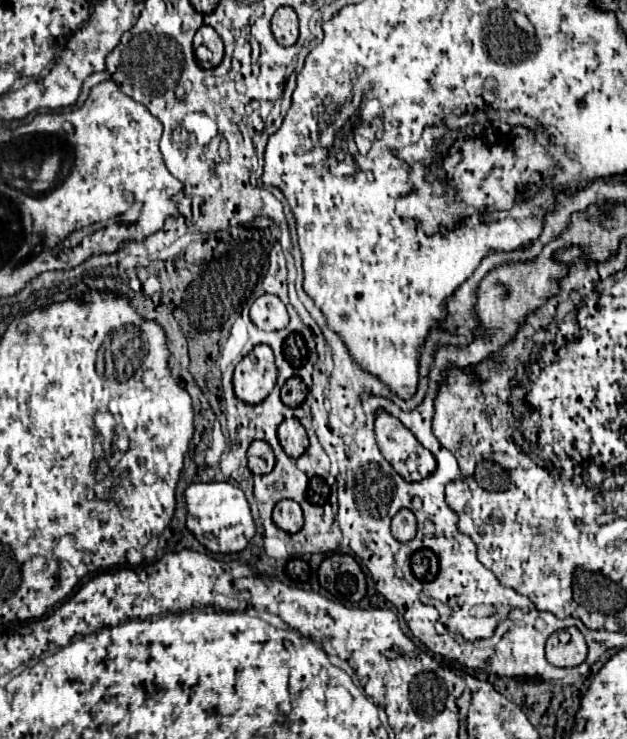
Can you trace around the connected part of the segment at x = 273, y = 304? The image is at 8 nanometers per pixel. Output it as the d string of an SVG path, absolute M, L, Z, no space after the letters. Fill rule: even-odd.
M262 295L250 307L250 319L262 331L276 331L288 325L288 311L286 305L276 295Z

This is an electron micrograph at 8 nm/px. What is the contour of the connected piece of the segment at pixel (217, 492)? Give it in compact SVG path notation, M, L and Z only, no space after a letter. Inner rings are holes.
M192 483L186 489L186 525L188 531L212 553L238 553L244 551L248 541L256 535L254 517L244 493L232 483Z

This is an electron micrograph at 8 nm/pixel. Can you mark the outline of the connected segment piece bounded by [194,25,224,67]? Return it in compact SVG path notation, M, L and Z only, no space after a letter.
M202 25L196 35L194 35L194 47L198 45L206 45L212 51L212 59L208 61L208 67L216 67L220 65L222 57L224 57L224 45L220 35L210 27L210 25Z

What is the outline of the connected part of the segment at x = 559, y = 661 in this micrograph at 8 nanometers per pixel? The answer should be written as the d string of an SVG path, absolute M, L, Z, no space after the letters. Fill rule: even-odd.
M576 627L556 631L546 641L546 659L554 667L576 667L588 655L584 635Z

